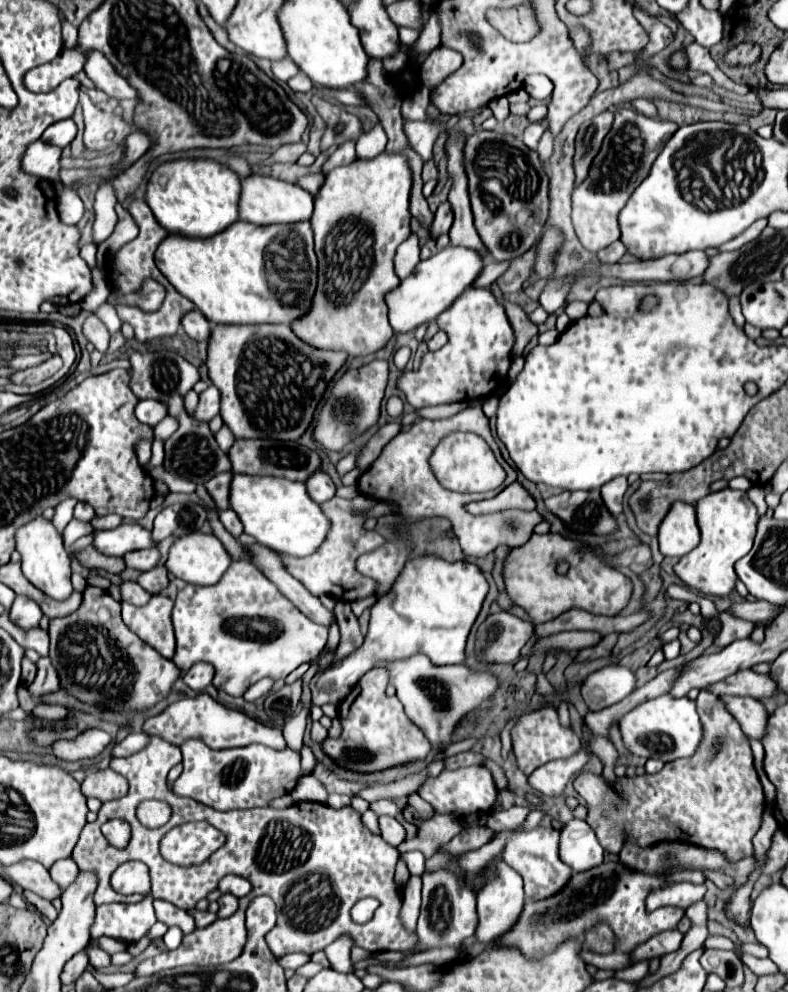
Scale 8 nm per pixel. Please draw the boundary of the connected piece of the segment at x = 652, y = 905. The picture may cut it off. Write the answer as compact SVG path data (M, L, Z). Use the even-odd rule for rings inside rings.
M691 882L665 884L665 888L657 888L657 892L649 894L649 900L645 900L645 906L649 910L657 910L661 906L679 906L685 910L691 904L699 902L703 896L705 896L705 886L695 886Z

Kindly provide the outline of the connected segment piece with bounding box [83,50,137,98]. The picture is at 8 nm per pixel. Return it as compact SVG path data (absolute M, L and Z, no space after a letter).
M97 50L85 52L83 72L91 78L91 82L99 90L103 90L111 98L137 98L137 90L133 86L129 86L129 82Z

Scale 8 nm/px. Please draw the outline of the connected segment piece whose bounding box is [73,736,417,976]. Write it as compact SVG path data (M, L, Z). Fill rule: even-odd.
M157 736L151 738L149 746L129 758L113 758L111 770L125 776L129 782L129 792L111 802L103 802L99 816L93 824L85 824L81 830L81 838L73 850L73 860L79 870L95 870L99 876L99 886L95 892L95 904L105 902L139 902L141 894L123 896L117 894L109 880L111 874L127 860L141 860L149 866L151 874L151 894L154 899L163 899L175 904L183 910L195 908L197 902L206 898L211 890L215 890L219 880L225 874L237 874L251 882L251 892L239 898L239 908L227 920L215 920L207 928L197 928L189 936L183 938L177 950L161 952L155 958L143 960L135 968L135 976L151 976L155 972L177 968L177 966L217 966L235 960L241 954L241 948L247 938L245 930L245 908L255 896L269 896L277 906L277 924L267 932L265 940L275 958L281 958L291 952L315 954L329 946L337 936L351 934L355 944L369 950L409 950L415 946L417 936L409 934L399 922L401 898L397 894L397 886L393 882L395 864L399 860L399 852L395 846L389 846L381 836L373 834L361 822L361 814L351 806L343 806L339 810L319 804L319 802L297 802L289 808L253 808L253 810L231 810L219 812L201 802L175 796L167 788L167 772L181 762L181 750ZM143 800L163 800L171 806L171 820L157 828L145 828L135 816L137 806ZM113 818L123 818L131 824L131 842L125 850L113 848L105 836L101 834L101 824ZM205 820L227 836L227 842L211 854L199 866L175 866L161 858L159 842L173 826ZM361 898L377 898L381 906L375 910L373 918L367 924L355 924L351 920L349 910Z

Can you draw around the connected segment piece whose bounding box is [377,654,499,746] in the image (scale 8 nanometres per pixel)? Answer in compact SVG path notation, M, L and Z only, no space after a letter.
M411 656L405 660L395 660L393 664L377 664L377 668L387 668L389 682L397 688L397 698L405 706L407 716L425 732L431 744L449 744L455 724L483 700L487 700L499 686L497 678L489 672L475 672L457 666L433 666L433 662L423 656Z

